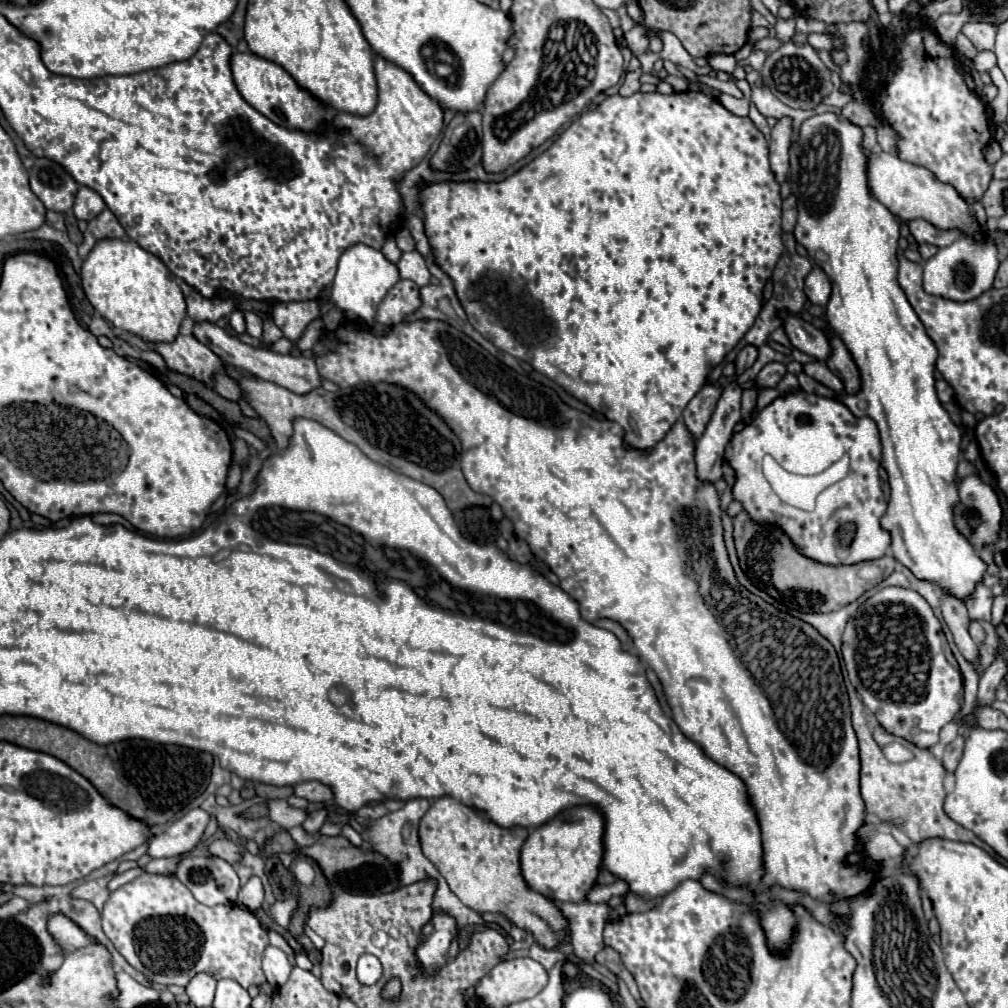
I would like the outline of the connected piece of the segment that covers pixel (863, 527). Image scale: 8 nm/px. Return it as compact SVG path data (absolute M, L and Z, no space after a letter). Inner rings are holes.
M795 390L777 396L769 406L765 406L759 412L757 420L747 424L741 432L735 432L725 448L723 458L725 464L735 470L733 500L741 502L743 510L751 516L751 520L759 524L779 526L803 556L821 564L839 566L875 560L887 554L891 538L879 526L887 502L881 492L881 444L873 420L853 416L845 404L835 402L833 398L823 398L817 394L809 394L805 390ZM819 444L839 444L841 448L845 448L845 454L849 454L851 458L851 466L849 474L839 484L831 486L825 494L817 498L815 512L805 512L779 500L779 496L771 490L769 482L761 472L761 460L765 454L771 454L777 462L813 460L813 446ZM839 528L841 532L837 538ZM841 540L851 542L843 546Z

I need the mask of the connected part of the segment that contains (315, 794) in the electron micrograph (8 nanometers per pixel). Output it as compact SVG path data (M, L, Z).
M311 780L311 782L301 782L295 786L295 794L301 798L307 798L309 802L331 802L333 800L333 792L329 786Z

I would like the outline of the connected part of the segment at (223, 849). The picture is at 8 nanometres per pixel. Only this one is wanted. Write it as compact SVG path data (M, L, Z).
M217 838L217 840L213 840L213 842L209 844L209 854L211 854L211 856L219 856L219 858L227 860L229 864L239 862L241 856L243 856L243 852L239 854L239 848L237 848L231 840L227 840L227 838Z

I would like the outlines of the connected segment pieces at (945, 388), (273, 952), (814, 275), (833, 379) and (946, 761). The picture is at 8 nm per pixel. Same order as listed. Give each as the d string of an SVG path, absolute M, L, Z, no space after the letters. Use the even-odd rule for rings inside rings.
M937 378L935 388L937 388L937 398L939 398L941 402L949 402L949 400L953 400L953 390L949 388L949 384L945 384L943 378Z
M267 946L263 952L263 972L267 976L267 982L275 988L279 988L281 984L287 982L289 974L291 974L291 962L287 958L287 954L275 946Z
M815 266L811 274L805 278L805 294L813 304L827 306L831 296L831 282L825 276L825 272L821 272L821 268Z
M809 362L809 364L803 364L803 372L811 378L815 378L817 382L825 384L827 388L835 390L835 392L843 392L843 382L827 368L825 362Z
M957 736L951 744L947 744L945 752L943 752L943 758L941 758L941 764L945 766L947 772L953 772L961 760L961 752L963 752L963 736Z

